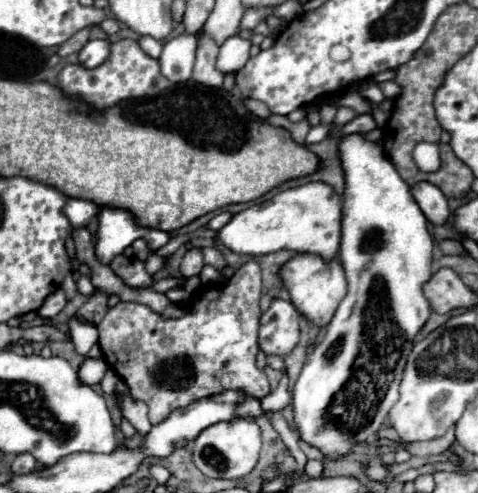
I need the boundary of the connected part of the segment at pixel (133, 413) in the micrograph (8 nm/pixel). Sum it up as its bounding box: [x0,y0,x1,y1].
[118,394,152,434]

